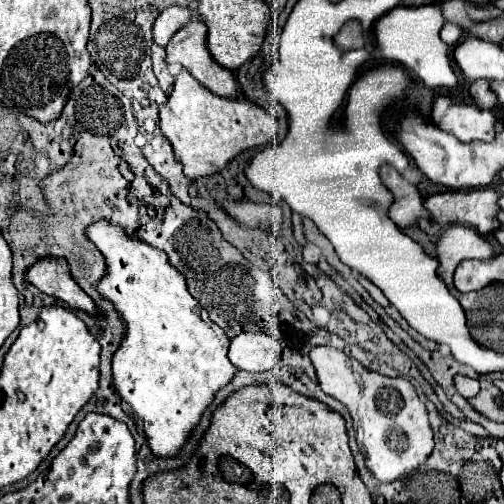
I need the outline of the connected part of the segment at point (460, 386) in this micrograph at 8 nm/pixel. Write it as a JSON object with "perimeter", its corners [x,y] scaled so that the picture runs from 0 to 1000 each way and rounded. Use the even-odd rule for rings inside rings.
{"perimeter":[[[919,742],[903,746],[903,766],[907,766],[907,778],[927,794],[946,786],[946,778],[950,778],[950,758],[931,750],[931,746],[919,746]]]}

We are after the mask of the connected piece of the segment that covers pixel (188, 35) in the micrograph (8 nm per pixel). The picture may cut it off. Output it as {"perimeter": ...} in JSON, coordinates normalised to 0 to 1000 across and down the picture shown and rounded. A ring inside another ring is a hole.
{"perimeter":[[[383,36],[379,48],[355,56],[355,60],[343,67],[343,75],[339,75],[339,83],[331,87],[331,95],[327,95],[327,103],[331,103],[331,123],[335,123],[335,127],[359,127],[359,131],[363,131],[367,139],[375,139],[411,179],[419,179],[419,183],[427,183],[427,187],[435,187],[435,190],[446,190],[446,194],[466,194],[466,190],[470,190],[466,155],[462,155],[462,147],[458,147],[450,135],[435,131],[435,127],[423,119],[419,103],[411,99],[407,63],[411,63],[411,56],[407,56],[407,44],[403,44],[399,36]]]}

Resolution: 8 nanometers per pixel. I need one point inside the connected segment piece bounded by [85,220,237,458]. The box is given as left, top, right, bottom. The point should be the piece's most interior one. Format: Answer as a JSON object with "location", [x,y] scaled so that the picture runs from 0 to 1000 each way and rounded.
{"location":[343,710]}

